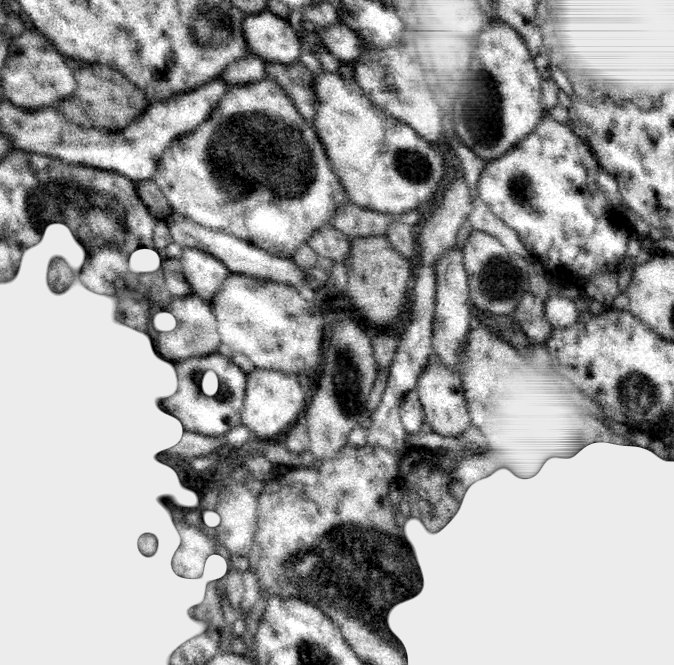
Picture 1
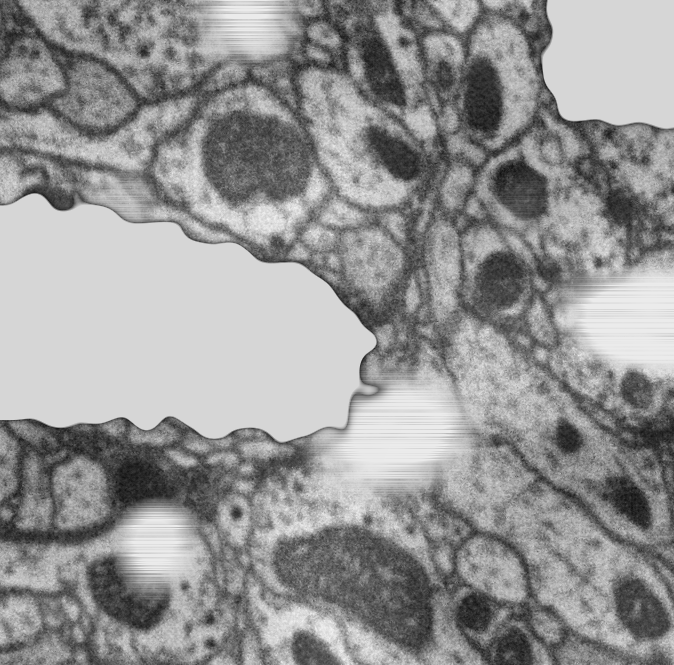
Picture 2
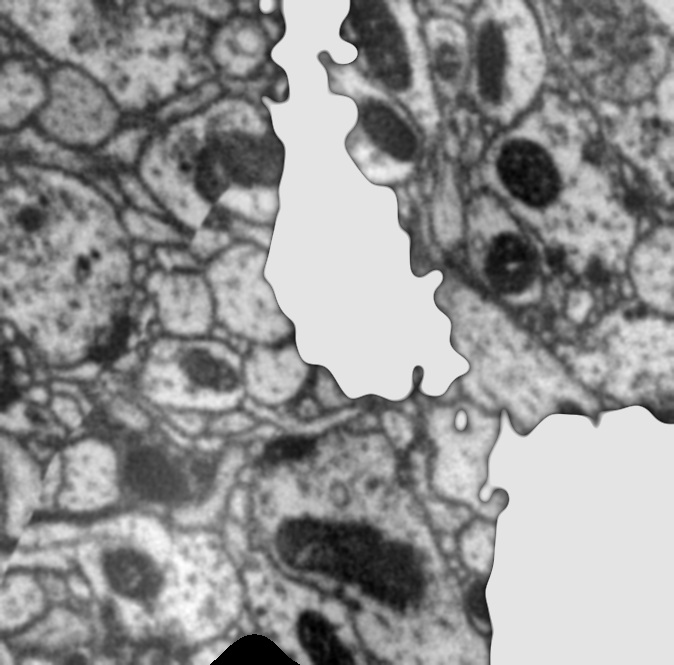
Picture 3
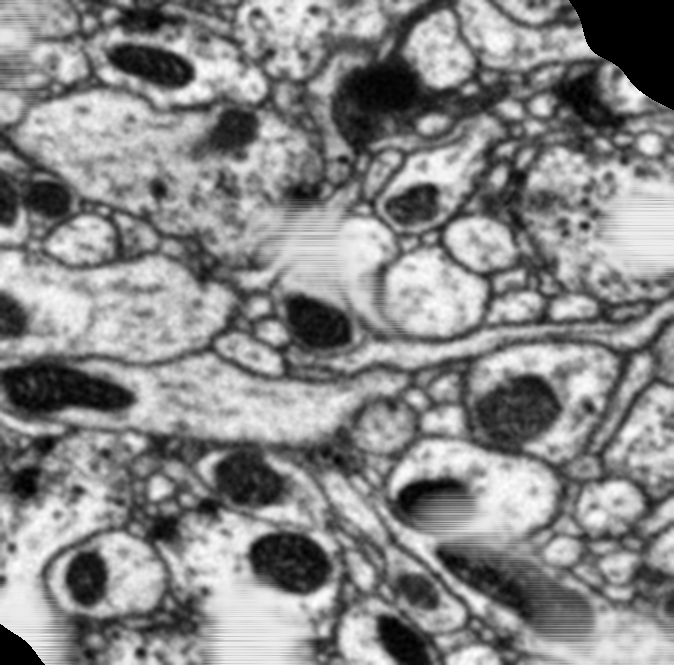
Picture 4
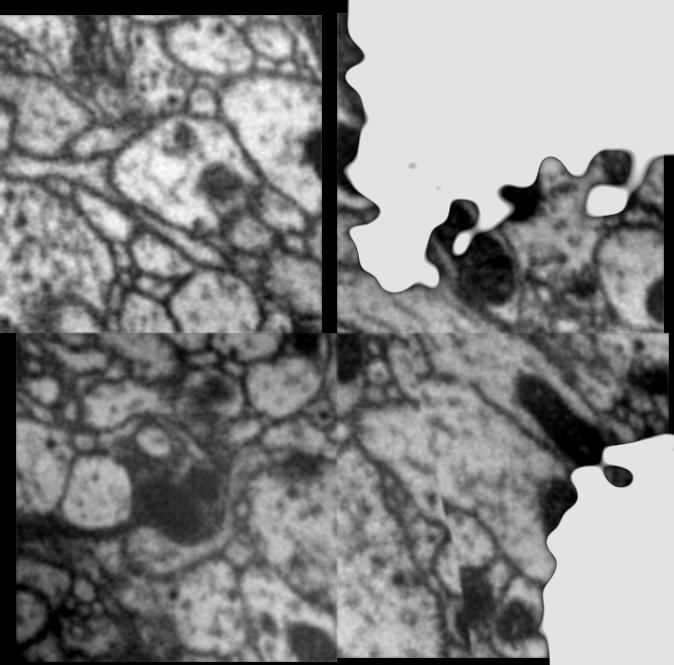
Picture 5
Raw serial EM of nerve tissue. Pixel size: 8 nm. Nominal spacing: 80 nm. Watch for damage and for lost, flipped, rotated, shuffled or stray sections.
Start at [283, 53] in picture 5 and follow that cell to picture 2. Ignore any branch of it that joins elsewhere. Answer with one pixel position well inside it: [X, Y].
[322, 32]

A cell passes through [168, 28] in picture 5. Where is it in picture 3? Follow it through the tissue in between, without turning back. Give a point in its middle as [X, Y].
[240, 46]

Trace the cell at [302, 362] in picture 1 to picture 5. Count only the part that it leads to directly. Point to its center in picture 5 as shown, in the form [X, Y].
[219, 315]

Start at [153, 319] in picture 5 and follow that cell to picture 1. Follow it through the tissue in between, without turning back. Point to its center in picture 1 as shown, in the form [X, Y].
[188, 330]

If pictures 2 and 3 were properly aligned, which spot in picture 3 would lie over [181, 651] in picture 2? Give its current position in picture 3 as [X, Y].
[189, 637]

